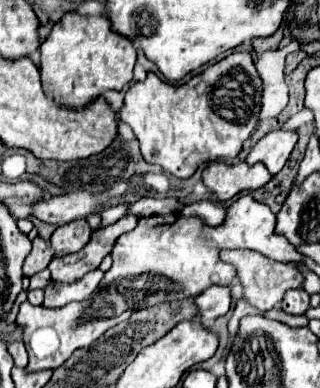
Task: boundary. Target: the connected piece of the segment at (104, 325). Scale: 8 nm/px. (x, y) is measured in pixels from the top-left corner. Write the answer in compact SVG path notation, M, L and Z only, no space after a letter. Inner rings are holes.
M250 194L240 196L232 206L228 206L224 222L218 226L208 226L200 216L182 214L170 215L167 219L165 216L140 218L134 230L116 240L116 246L112 248L114 262L90 298L56 310L32 306L28 300L20 304L16 322L24 326L24 344L30 356L26 368L30 372L58 368L74 350L90 346L108 328L126 322L136 310L150 308L160 302L186 300L202 294L214 284L228 286L236 276L236 270L220 260L218 252L222 248L250 248L278 262L304 262L304 256L296 254L296 246L284 236L278 236L274 226L274 212Z

